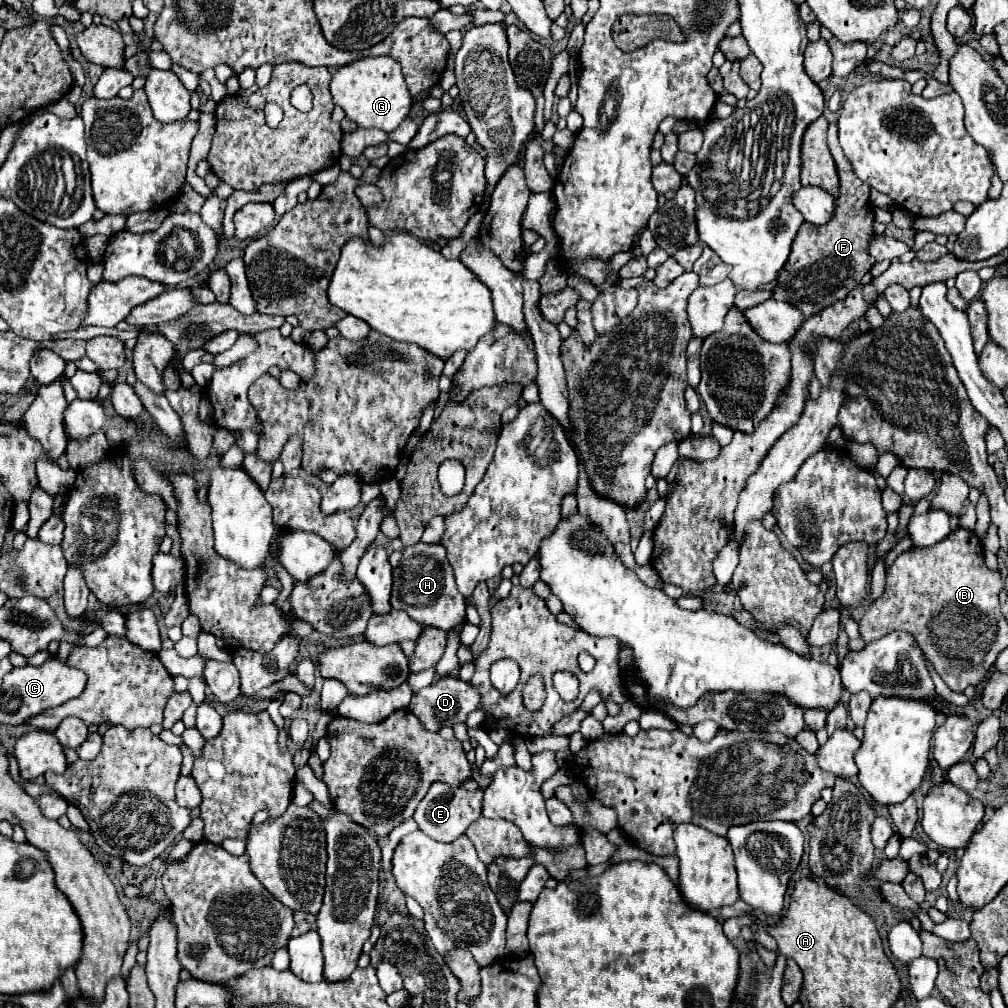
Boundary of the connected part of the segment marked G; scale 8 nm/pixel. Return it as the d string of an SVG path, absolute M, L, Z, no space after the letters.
M364 56L336 68L330 80L330 92L334 104L346 112L346 118L354 120L360 128L378 128L384 132L392 132L400 126L400 122L408 116L412 102L400 64L390 56Z

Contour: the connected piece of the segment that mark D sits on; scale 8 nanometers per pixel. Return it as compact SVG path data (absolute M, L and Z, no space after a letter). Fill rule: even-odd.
M444 676L428 688L414 692L410 710L416 714L424 730L438 732L442 726L464 722L478 708L480 694L468 682Z

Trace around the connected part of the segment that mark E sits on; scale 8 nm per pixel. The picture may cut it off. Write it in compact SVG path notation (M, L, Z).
M436 782L432 784L432 788L428 790L428 794L424 796L424 800L418 804L416 812L414 812L414 820L418 824L418 828L430 836L432 840L440 840L440 842L452 842L458 836L464 834L464 830L480 818L480 810L482 810L482 790L462 790L462 788L452 788L448 784Z

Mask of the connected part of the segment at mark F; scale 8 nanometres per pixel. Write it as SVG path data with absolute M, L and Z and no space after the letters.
M834 122L828 128L828 148L832 152L836 172L840 178L840 196L836 198L836 208L834 208L832 220L828 224L822 224L822 226L814 226L814 224L802 224L800 226L800 230L796 232L796 240L792 242L792 252L788 256L788 264L784 264L784 272L780 272L780 276L776 278L776 286L772 288L774 300L782 300L786 304L792 304L794 308L798 308L804 314L804 318L832 306L838 300L844 300L848 296L848 292L858 286L858 280L874 264L872 256L868 256L868 252L866 252L866 246L876 238L876 234L872 230L874 214L872 214L872 206L870 206L870 186L854 176L842 148L838 144L838 126Z

